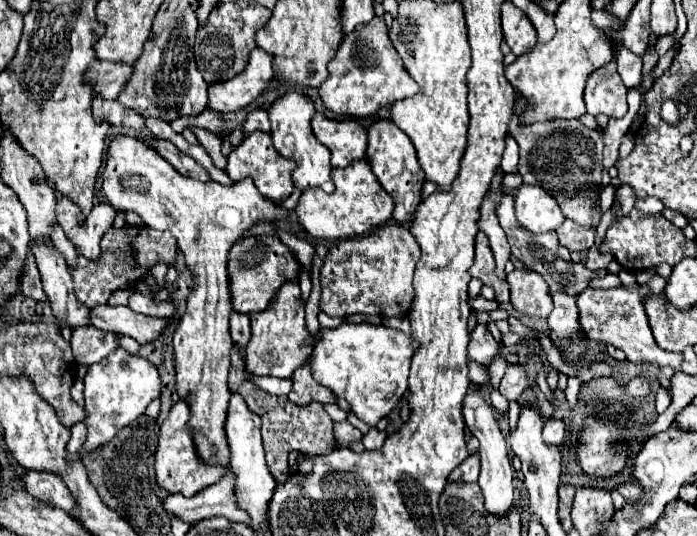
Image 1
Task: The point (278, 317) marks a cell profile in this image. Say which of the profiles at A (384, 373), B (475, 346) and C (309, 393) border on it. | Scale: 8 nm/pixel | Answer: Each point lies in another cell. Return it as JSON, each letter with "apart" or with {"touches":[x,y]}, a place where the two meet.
{"A":{"touches":[311,348]},"B":"apart","C":{"touches":[298,368]}}

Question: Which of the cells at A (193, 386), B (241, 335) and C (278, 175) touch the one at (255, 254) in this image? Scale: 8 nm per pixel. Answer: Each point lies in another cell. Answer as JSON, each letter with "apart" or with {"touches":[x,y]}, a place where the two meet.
{"A":{"touches":[228,274]},"B":{"touches":[240,312]},"C":"apart"}

